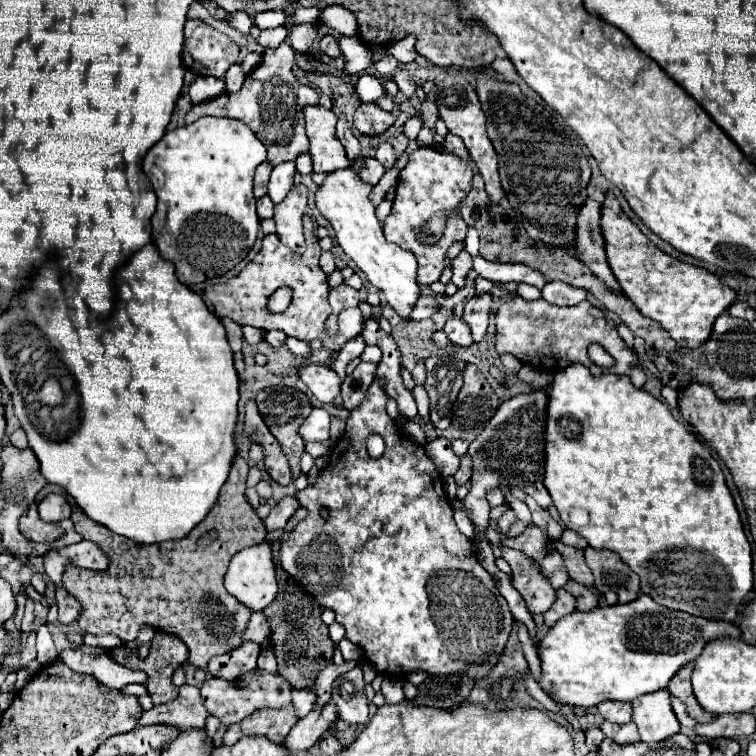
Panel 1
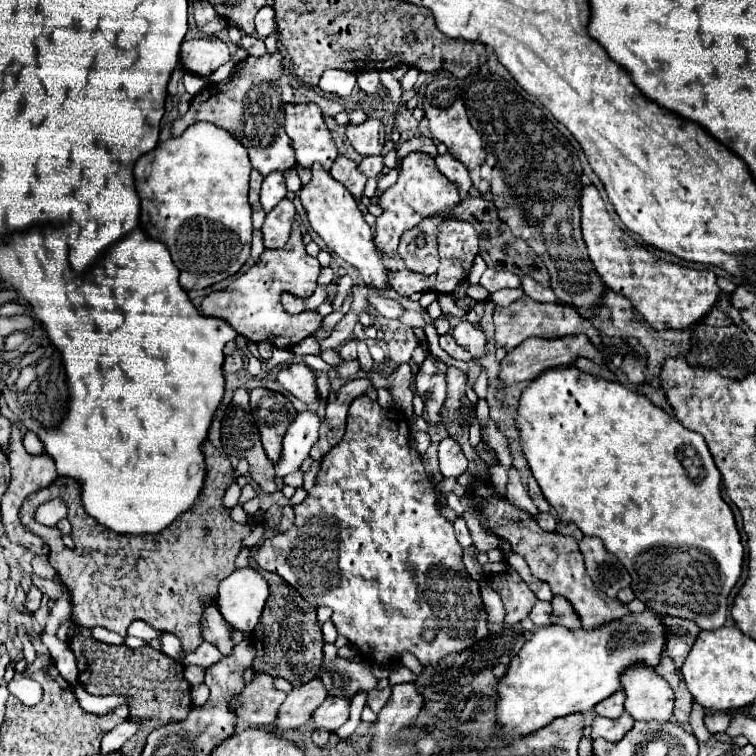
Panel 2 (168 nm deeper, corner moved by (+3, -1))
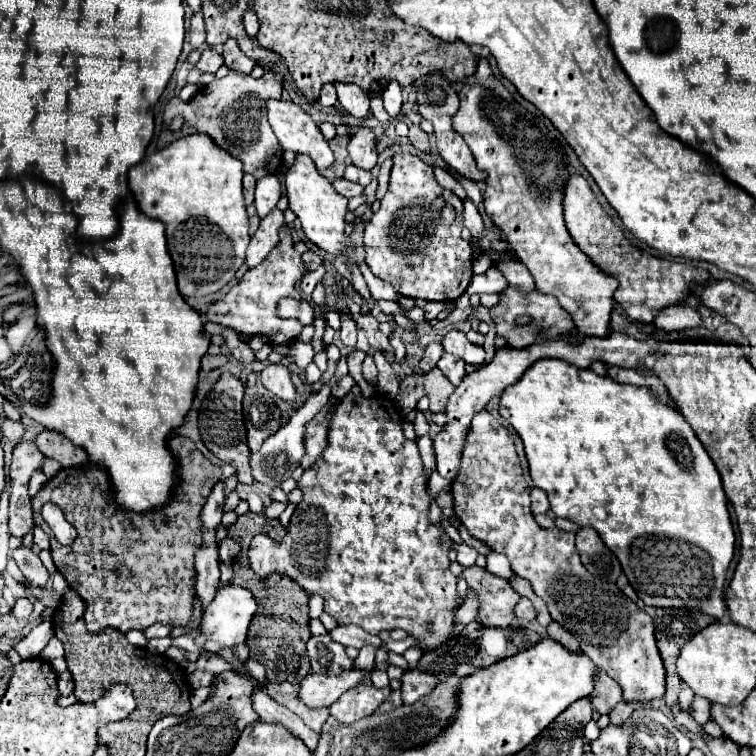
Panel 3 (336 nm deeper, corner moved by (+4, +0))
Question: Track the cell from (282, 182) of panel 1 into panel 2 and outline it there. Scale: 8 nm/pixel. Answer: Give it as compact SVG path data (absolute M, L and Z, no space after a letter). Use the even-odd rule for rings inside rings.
M273 171L269 173L265 179L263 179L263 185L261 185L261 207L265 209L265 213L269 213L283 197L285 197L287 189L285 189L285 177L283 173L279 171Z

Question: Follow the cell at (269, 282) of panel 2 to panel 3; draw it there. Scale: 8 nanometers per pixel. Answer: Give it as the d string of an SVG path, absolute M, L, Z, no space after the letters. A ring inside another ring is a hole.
M284 244L284 246L280 246L280 250L276 248L276 256L270 256L260 266L248 270L244 274L244 278L236 286L232 286L232 290L222 300L208 304L206 320L232 328L244 336L264 336L270 344L288 346L290 342L294 342L298 338L298 334L302 332L304 326L296 318L278 318L276 300L280 300L284 296L302 298L304 294L302 294L300 282L308 272L310 270L304 264L302 254L294 248L294 244L290 244L290 246Z

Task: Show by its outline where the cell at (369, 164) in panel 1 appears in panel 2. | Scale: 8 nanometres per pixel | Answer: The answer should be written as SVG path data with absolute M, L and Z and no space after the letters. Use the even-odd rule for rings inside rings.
M339 157L337 161L335 161L335 165L331 167L331 177L335 179L335 181L339 181L357 201L363 197L363 187L365 187L365 183L367 183L367 177L365 175L361 175L361 171L357 171L357 163L353 163L351 159L347 159L347 157Z

